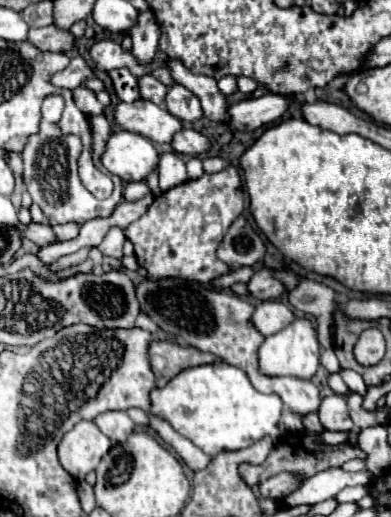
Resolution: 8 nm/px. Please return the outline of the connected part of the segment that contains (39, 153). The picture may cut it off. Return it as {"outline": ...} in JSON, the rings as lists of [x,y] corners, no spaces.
{"outline":[[[48,96],[42,104],[42,126],[40,132],[30,136],[22,160],[24,160],[24,182],[26,190],[30,192],[32,200],[40,206],[44,216],[48,218],[50,226],[56,224],[66,224],[66,222],[76,222],[84,224],[86,220],[98,218],[98,216],[110,216],[114,208],[122,202],[122,192],[124,184],[118,176],[112,176],[114,180],[114,192],[106,200],[96,200],[82,184],[78,178],[78,156],[80,156],[80,138],[78,136],[64,136],[60,134],[56,122],[60,120],[60,110],[62,110],[62,98],[60,96]]]}

